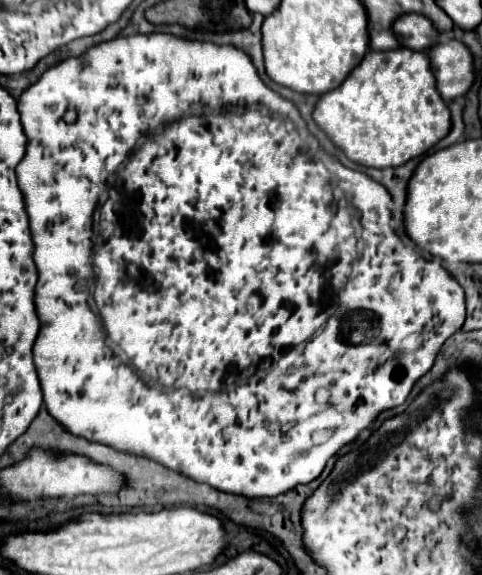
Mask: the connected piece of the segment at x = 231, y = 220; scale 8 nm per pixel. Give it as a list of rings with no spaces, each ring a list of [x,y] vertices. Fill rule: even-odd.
[[[136,34],[136,36],[126,36],[126,38],[124,38],[124,36],[118,36],[118,38],[114,38],[114,40],[108,40],[108,42],[102,42],[102,44],[98,44],[98,46],[92,46],[92,48],[90,48],[90,50],[86,50],[86,52],[84,52],[84,54],[82,54],[82,56],[80,56],[80,58],[66,58],[66,60],[62,60],[62,62],[58,62],[58,64],[56,64],[56,66],[52,66],[52,68],[48,68],[48,70],[46,70],[46,72],[44,72],[44,74],[42,74],[42,76],[40,76],[40,80],[38,80],[38,82],[36,82],[36,84],[32,84],[32,86],[30,86],[30,88],[28,88],[28,90],[26,90],[26,92],[24,92],[24,94],[22,94],[22,96],[20,96],[20,100],[18,100],[18,112],[20,112],[20,122],[22,122],[22,128],[24,128],[24,134],[26,134],[26,138],[28,138],[28,146],[26,146],[26,156],[24,156],[24,158],[22,158],[22,160],[20,160],[20,164],[18,164],[18,166],[16,166],[16,178],[18,178],[18,186],[20,186],[20,190],[22,190],[22,194],[24,194],[24,206],[26,206],[26,214],[28,214],[28,220],[30,220],[30,230],[32,230],[32,242],[34,242],[34,252],[32,252],[32,260],[34,260],[34,264],[36,264],[36,270],[38,270],[38,282],[36,282],[36,288],[34,288],[34,306],[36,306],[36,314],[38,314],[38,318],[40,318],[40,332],[38,332],[38,338],[36,338],[36,342],[34,342],[34,364],[36,364],[36,372],[38,372],[38,380],[40,380],[40,388],[42,388],[42,392],[44,392],[44,406],[46,406],[46,410],[48,410],[48,414],[50,414],[50,416],[54,416],[54,420],[58,420],[58,424],[62,424],[62,426],[64,426],[64,428],[66,428],[66,432],[70,432],[70,434],[74,434],[74,436],[82,436],[82,438],[86,438],[86,440],[90,440],[90,442],[100,442],[100,444],[106,444],[106,446],[110,446],[110,448],[114,448],[114,450],[118,450],[118,452],[124,452],[124,454],[126,454],[126,452],[128,452],[128,454],[132,454],[132,456],[144,456],[144,458],[146,458],[146,456],[148,456],[148,458],[150,458],[150,460],[154,460],[154,462],[158,462],[158,464],[162,464],[162,466],[164,466],[164,468],[168,468],[168,470],[176,470],[176,472],[180,472],[180,474],[182,474],[182,476],[186,476],[186,478],[192,478],[192,480],[196,480],[196,482],[204,482],[204,484],[210,484],[210,486],[212,486],[212,488],[216,488],[216,490],[222,490],[222,492],[230,492],[230,494],[238,494],[238,496],[246,496],[246,498],[272,498],[272,496],[278,496],[278,494],[284,494],[284,492],[288,492],[288,490],[294,490],[294,488],[296,488],[296,486],[298,486],[298,484],[310,484],[310,482],[312,482],[312,480],[316,480],[316,478],[318,478],[318,476],[320,476],[320,474],[322,474],[322,470],[324,470],[324,468],[326,468],[326,462],[328,462],[328,460],[330,460],[330,458],[332,458],[332,456],[334,456],[334,454],[336,454],[336,452],[338,452],[338,450],[340,450],[340,448],[342,448],[342,446],[346,446],[346,444],[352,444],[352,442],[354,442],[354,440],[356,440],[356,438],[358,438],[358,436],[360,436],[360,432],[362,432],[362,430],[364,430],[364,428],[368,428],[368,426],[370,426],[370,424],[372,424],[372,422],[374,422],[374,420],[376,420],[376,418],[378,418],[378,412],[382,412],[382,408],[386,408],[386,404],[390,404],[390,408],[396,408],[396,406],[400,406],[400,404],[402,404],[402,402],[404,402],[404,400],[406,400],[406,398],[408,398],[408,394],[410,394],[410,390],[412,390],[412,386],[414,386],[414,384],[416,384],[416,380],[420,380],[420,378],[422,378],[422,376],[424,376],[424,374],[426,374],[426,372],[428,372],[428,370],[430,370],[430,368],[432,368],[432,364],[434,364],[434,360],[436,360],[436,356],[438,356],[438,352],[440,352],[440,348],[442,348],[442,344],[444,344],[444,342],[446,342],[446,340],[448,340],[448,338],[450,338],[450,336],[452,336],[452,334],[454,334],[454,332],[458,332],[458,330],[460,330],[460,328],[462,328],[462,324],[464,324],[464,320],[466,320],[466,300],[464,300],[464,290],[462,290],[462,286],[460,286],[460,284],[458,284],[458,282],[456,282],[456,278],[454,278],[454,276],[450,276],[450,272],[446,272],[446,270],[444,270],[444,268],[442,268],[442,266],[440,266],[440,262],[436,262],[436,260],[424,260],[424,258],[422,258],[422,256],[420,256],[420,254],[418,254],[418,252],[416,252],[416,250],[412,250],[412,248],[408,248],[408,246],[404,246],[404,244],[402,244],[402,240],[400,240],[400,238],[398,238],[398,234],[396,234],[396,232],[394,232],[394,230],[392,230],[392,196],[390,196],[390,192],[388,192],[388,190],[386,190],[386,188],[384,188],[384,186],[382,186],[382,184],[380,184],[380,182],[376,182],[376,180],[372,180],[372,178],[370,178],[370,176],[366,176],[366,174],[364,174],[364,172],[360,172],[360,170],[350,170],[350,168],[346,168],[346,166],[342,166],[342,164],[340,164],[340,162],[330,162],[330,164],[328,164],[328,168],[330,168],[330,172],[332,172],[332,176],[334,176],[334,180],[338,180],[338,184],[342,184],[342,188],[346,188],[346,190],[348,190],[348,192],[352,192],[352,196],[354,196],[354,206],[356,206],[356,208],[358,208],[358,212],[362,212],[362,228],[364,228],[364,230],[362,230],[362,240],[364,240],[364,250],[362,250],[362,260],[360,260],[360,266],[362,266],[362,268],[360,268],[360,274],[358,274],[358,276],[354,276],[354,280],[350,280],[350,284],[346,284],[346,282],[348,282],[348,278],[350,278],[350,276],[352,276],[352,264],[354,264],[354,262],[356,262],[356,260],[358,260],[358,250],[356,250],[356,244],[354,244],[354,242],[356,242],[356,234],[354,234],[354,228],[352,228],[352,206],[350,206],[350,198],[348,198],[348,196],[346,196],[346,194],[344,194],[344,192],[342,192],[342,190],[334,190],[334,188],[332,188],[332,184],[330,184],[330,172],[328,172],[328,168],[326,168],[326,164],[324,164],[324,162],[322,162],[322,160],[320,160],[320,158],[318,158],[318,156],[316,156],[316,154],[314,154],[314,152],[316,152],[316,150],[320,150],[320,148],[318,148],[318,142],[316,142],[316,138],[314,138],[314,144],[308,144],[308,142],[306,142],[306,138],[308,138],[308,136],[304,136],[304,134],[302,134],[302,132],[300,132],[300,128],[298,128],[298,124],[296,124],[296,120],[298,120],[298,122],[304,122],[304,120],[300,120],[300,118],[298,118],[298,116],[296,116],[296,114],[300,114],[300,112],[298,112],[298,108],[296,108],[296,106],[294,106],[294,102],[290,102],[290,100],[286,100],[286,98],[282,98],[282,96],[280,96],[280,94],[278,94],[278,92],[274,92],[274,90],[272,90],[272,88],[268,88],[268,86],[266,86],[266,84],[264,84],[264,82],[262,82],[262,80],[260,80],[260,76],[258,76],[258,72],[256,72],[256,68],[254,68],[254,64],[252,64],[252,58],[250,58],[250,56],[248,56],[248,54],[246,54],[246,52],[244,52],[244,50],[240,50],[240,48],[236,48],[236,46],[230,46],[230,44],[222,44],[222,46],[218,46],[218,44],[212,44],[212,42],[200,42],[200,40],[188,40],[188,38],[180,38],[180,36],[172,36],[172,34]],[[232,64],[234,64],[234,66],[236,66],[236,64],[238,64],[238,66],[246,66],[246,68],[240,68],[240,70],[236,70],[236,68],[232,68]],[[204,100],[224,100],[224,104],[222,104],[222,106],[220,106],[220,108],[218,108],[218,112],[196,112],[196,114],[194,114],[194,108],[196,108],[196,106],[198,106],[198,104],[200,104],[200,102],[204,102]],[[250,106],[266,106],[266,112],[262,112],[262,110],[250,110]],[[174,122],[182,122],[182,132],[178,132],[178,134],[176,134],[176,132],[168,132],[168,134],[164,134],[164,132],[162,132],[162,130],[164,130],[164,128],[170,128],[170,126],[172,126],[172,124],[174,124]],[[142,136],[146,136],[146,138],[144,138],[144,142],[142,142],[142,146],[140,146],[140,150],[138,150],[138,152],[136,152],[136,154],[130,154],[130,152],[132,152],[132,148],[134,148],[134,146],[136,146],[136,144],[138,144],[138,140],[140,140],[140,138],[142,138]],[[128,158],[132,158],[132,166],[130,166],[130,168],[122,168],[122,176],[120,176],[120,180],[118,180],[118,182],[116,182],[116,184],[114,184],[114,186],[116,186],[116,188],[120,188],[120,192],[118,192],[118,194],[114,194],[114,196],[118,196],[118,198],[112,198],[112,200],[110,200],[110,202],[108,202],[108,204],[106,204],[106,206],[104,206],[104,208],[102,208],[102,220],[106,220],[106,222],[98,222],[98,224],[100,224],[100,226],[98,226],[98,236],[96,236],[96,250],[94,250],[94,244],[92,244],[92,214],[94,214],[94,206],[96,206],[96,204],[98,204],[98,194],[100,194],[100,192],[102,192],[102,190],[104,190],[104,188],[106,188],[106,176],[108,176],[108,174],[110,174],[110,172],[114,172],[114,170],[116,170],[116,168],[118,168],[118,166],[120,166],[120,164],[126,164],[126,160],[128,160]],[[344,284],[346,284],[346,290],[344,290],[344,292],[346,292],[346,300],[348,300],[348,302],[342,302],[342,304],[338,304],[338,292],[340,292],[340,290],[342,290],[342,288],[344,288]],[[92,286],[94,286],[94,300],[96,300],[96,306],[98,306],[98,312],[100,312],[100,314],[94,314],[94,312],[92,312],[92,310],[90,310],[90,306],[88,306],[88,298],[90,298],[90,290],[92,290]],[[332,314],[334,314],[334,316],[336,316],[336,320],[338,320],[338,322],[336,322],[336,330],[326,330],[326,334],[324,334],[324,336],[322,336],[322,338],[316,338],[316,336],[314,336],[314,334],[316,334],[316,330],[318,330],[318,328],[320,328],[320,326],[324,326],[324,324],[326,324],[326,322],[328,322],[328,318],[330,318],[330,316],[332,316]],[[362,314],[372,314],[372,320],[368,320],[368,328],[362,328],[362,326],[360,326],[360,324],[366,324],[366,322],[364,322],[364,320],[360,320],[360,322],[354,322],[354,318],[360,318],[360,316],[362,316]],[[106,340],[110,340],[110,342],[112,342],[112,344],[116,344],[116,348],[118,348],[118,350],[122,350],[122,352],[124,352],[124,360],[120,360],[120,358],[118,358],[118,356],[114,356],[114,354],[112,354],[112,350],[110,350],[110,348],[108,348],[108,346],[106,346]],[[298,342],[308,342],[308,344],[306,344],[306,352],[304,352],[304,354],[302,354],[302,364],[298,364],[298,366],[294,366],[294,368],[290,368],[290,370],[288,370],[288,372],[282,372],[282,370],[274,370],[274,368],[266,368],[266,366],[262,366],[262,362],[268,362],[268,360],[272,360],[272,362],[278,362],[278,360],[280,360],[280,358],[282,358],[282,356],[284,356],[284,354],[286,354],[286,352],[290,352],[290,350],[292,350],[292,346],[296,346],[296,344],[298,344]]]

